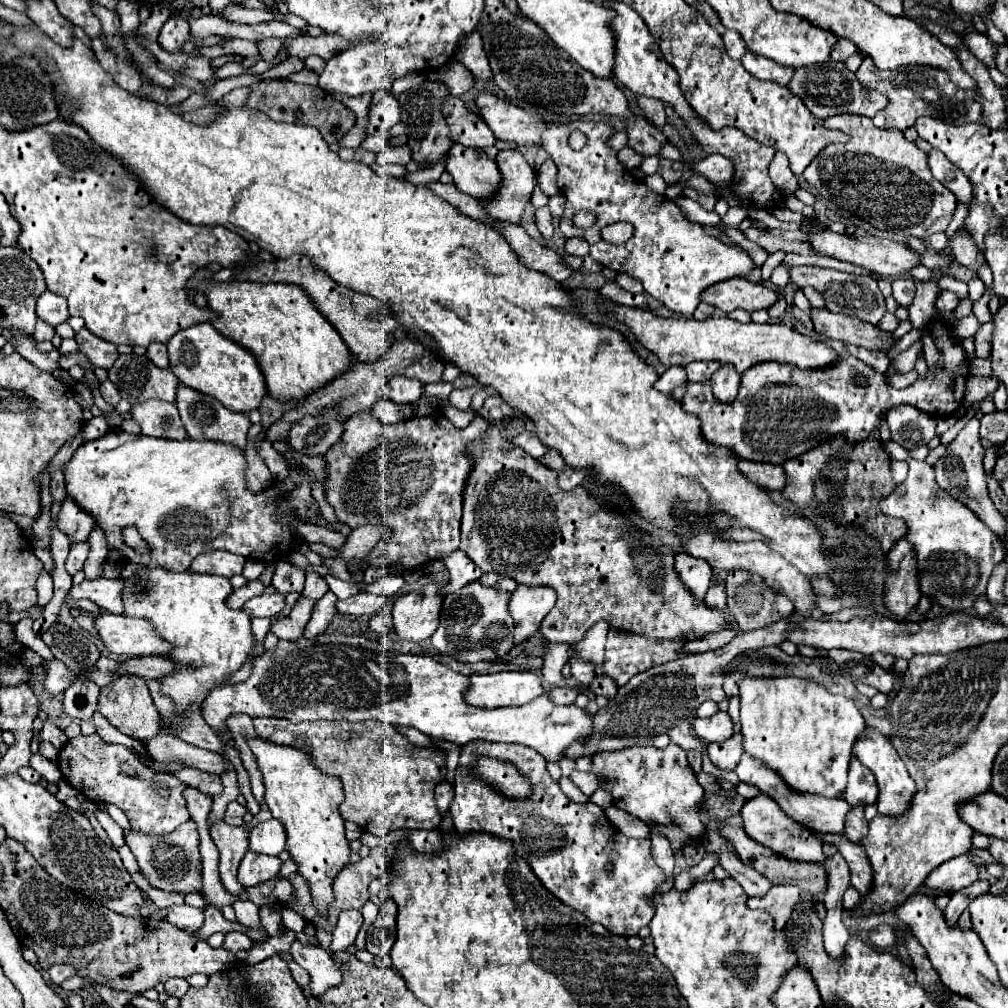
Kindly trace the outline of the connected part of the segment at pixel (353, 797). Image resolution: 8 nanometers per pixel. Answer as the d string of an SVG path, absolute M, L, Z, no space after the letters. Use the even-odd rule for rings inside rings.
M259 718L253 720L253 724L261 740L301 748L311 756L311 762L323 774L341 780L345 801L339 806L339 811L345 821L351 820L379 838L383 838L395 828L439 828L441 814L435 804L433 788L441 782L441 770L431 760L411 758L405 752L409 742L403 734L399 734L395 726L383 722L345 720L317 720L293 724L281 718ZM385 744L387 754L383 754Z

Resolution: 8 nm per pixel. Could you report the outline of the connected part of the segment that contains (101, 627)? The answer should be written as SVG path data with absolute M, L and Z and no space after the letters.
M105 612L95 618L95 630L109 652L125 658L167 654L173 648L163 638L157 638L157 634L153 634L151 622L143 618Z

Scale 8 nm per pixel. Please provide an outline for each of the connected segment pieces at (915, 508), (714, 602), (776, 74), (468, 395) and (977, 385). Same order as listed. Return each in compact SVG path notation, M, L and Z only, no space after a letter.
M913 458L909 462L909 476L897 484L887 498L879 500L885 516L903 518L907 524L905 538L915 548L917 580L923 596L935 600L937 606L949 612L969 612L979 596L985 594L987 580L1005 556L1003 544L967 506L937 490L933 482L933 468Z
M715 580L709 590L707 590L707 596L705 596L705 602L711 606L711 608L717 608L717 610L727 610L725 606L725 590L723 590L723 580Z
M745 52L743 58L741 58L741 64L743 68L759 78L759 80L771 80L771 82L779 82L779 84L787 84L789 78L793 76L793 70L787 68L787 66L781 66L777 62L773 62L771 58L765 58L765 56L759 56L759 54L753 54L753 52Z
M476 384L473 387L465 389L454 389L448 396L448 401L452 406L461 410L468 410L473 394L483 389L483 386Z
M969 376L965 384L965 400L967 402L981 402L987 394L993 394L999 386L997 376Z

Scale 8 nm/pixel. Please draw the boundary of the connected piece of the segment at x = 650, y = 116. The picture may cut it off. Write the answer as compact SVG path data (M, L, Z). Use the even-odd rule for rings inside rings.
M635 96L639 108L643 110L647 120L653 120L657 126L665 124L665 106L663 102L657 102L657 98L647 98L647 96Z

